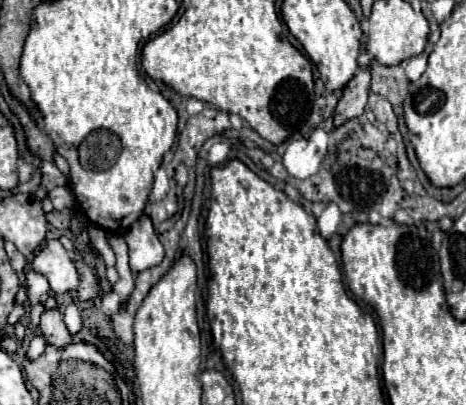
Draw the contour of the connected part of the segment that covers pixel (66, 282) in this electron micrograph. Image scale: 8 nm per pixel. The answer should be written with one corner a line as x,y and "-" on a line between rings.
49,240
43,248
39,248
31,260
31,268
49,280
49,288
55,294
71,292
77,288
77,270
71,262
69,252
61,246
59,240

